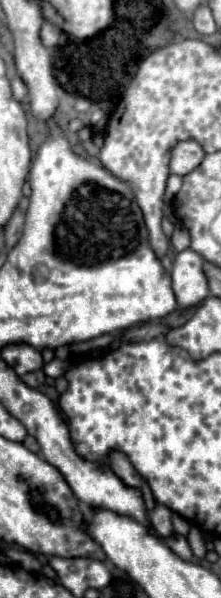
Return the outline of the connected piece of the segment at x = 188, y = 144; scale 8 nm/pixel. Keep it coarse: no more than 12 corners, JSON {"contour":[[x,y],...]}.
{"contour":[[194,140],[178,142],[170,156],[170,172],[188,174],[198,168],[204,150]]}

